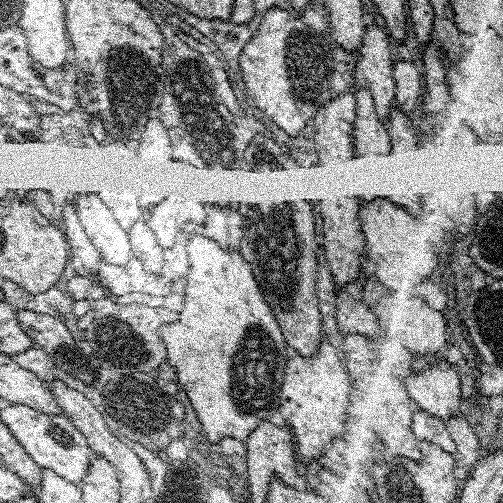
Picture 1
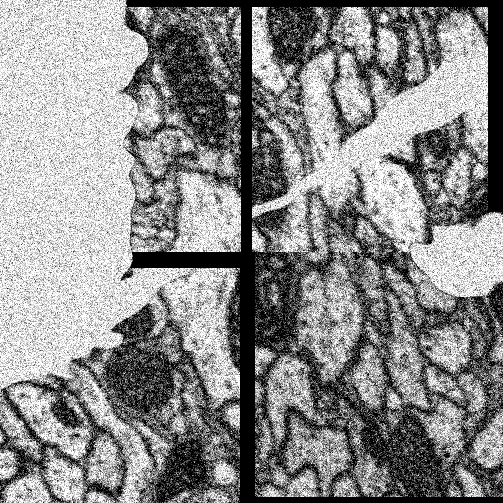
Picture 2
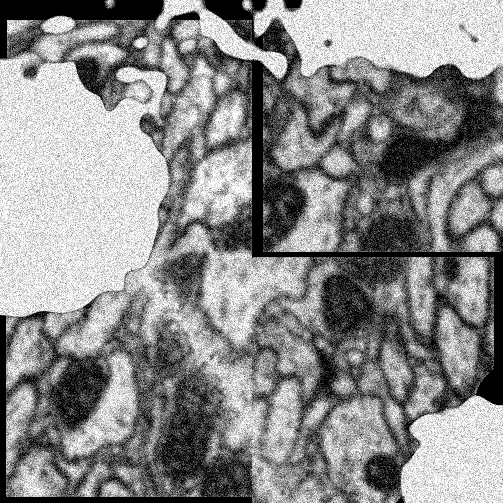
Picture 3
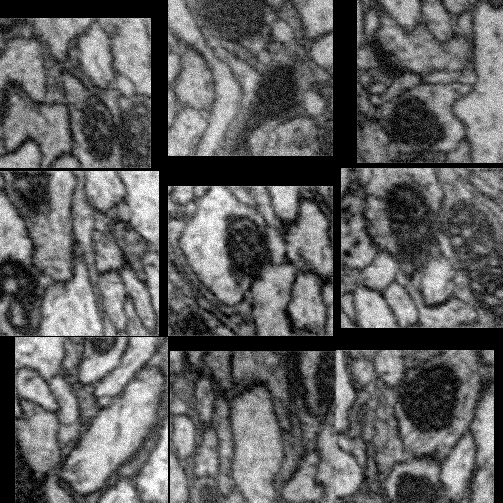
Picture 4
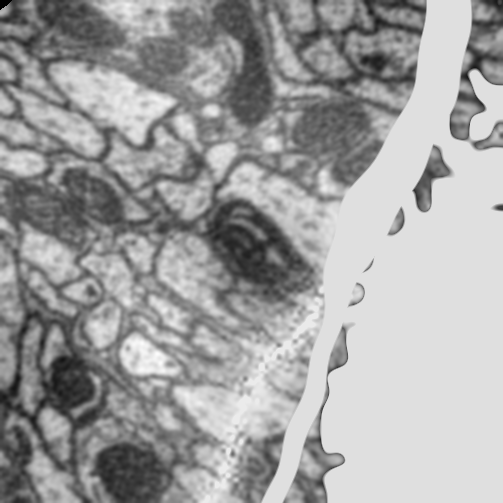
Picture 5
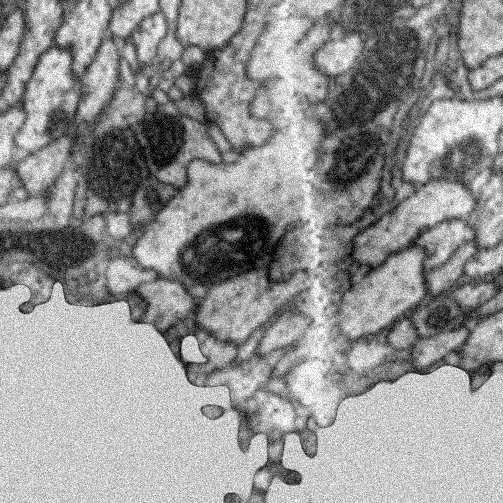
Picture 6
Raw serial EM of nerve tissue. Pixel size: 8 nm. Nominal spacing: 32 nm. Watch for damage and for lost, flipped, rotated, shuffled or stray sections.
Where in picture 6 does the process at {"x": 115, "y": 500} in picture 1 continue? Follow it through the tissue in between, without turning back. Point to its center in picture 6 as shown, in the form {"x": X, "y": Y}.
{"x": 36, "y": 173}

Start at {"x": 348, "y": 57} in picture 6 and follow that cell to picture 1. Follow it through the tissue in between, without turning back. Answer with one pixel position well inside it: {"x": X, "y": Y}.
{"x": 155, "y": 151}

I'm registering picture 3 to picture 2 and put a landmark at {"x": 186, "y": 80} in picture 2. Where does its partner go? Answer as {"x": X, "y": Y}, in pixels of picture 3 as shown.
{"x": 195, "y": 424}

